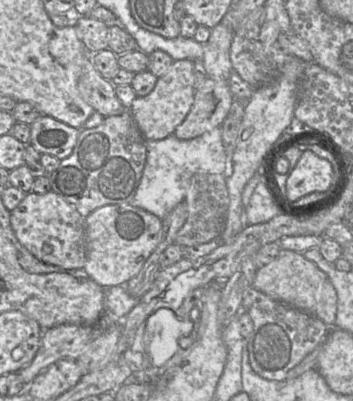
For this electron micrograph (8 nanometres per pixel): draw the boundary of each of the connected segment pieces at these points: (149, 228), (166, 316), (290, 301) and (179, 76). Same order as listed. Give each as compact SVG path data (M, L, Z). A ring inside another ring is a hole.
M108 204L85 218L86 259L84 270L103 289L125 285L136 276L157 246L162 219L131 204Z
M160 308L149 315L143 345L151 365L164 365L178 351L180 337L187 337L193 327L190 319L178 318L169 308Z
M281 249L278 256L258 268L253 287L273 300L292 306L319 318L328 327L334 327L337 312L337 294L327 275L300 252Z
M190 59L175 60L169 70L157 79L154 89L146 96L137 96L130 111L146 140L161 140L172 135L194 102L194 71L197 63Z

